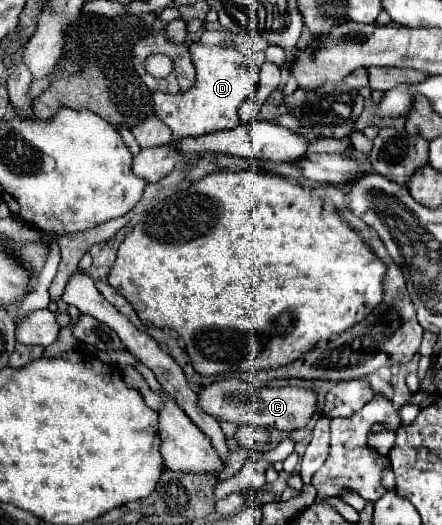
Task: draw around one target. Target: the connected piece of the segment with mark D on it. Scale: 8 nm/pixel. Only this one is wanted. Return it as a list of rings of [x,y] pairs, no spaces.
[[[192,43],[190,53],[196,65],[196,87],[180,95],[152,95],[156,115],[172,129],[172,141],[234,129],[238,125],[240,105],[246,99],[254,99],[260,85],[260,67],[252,63],[250,53],[244,53],[234,45],[208,47],[202,43]]]

